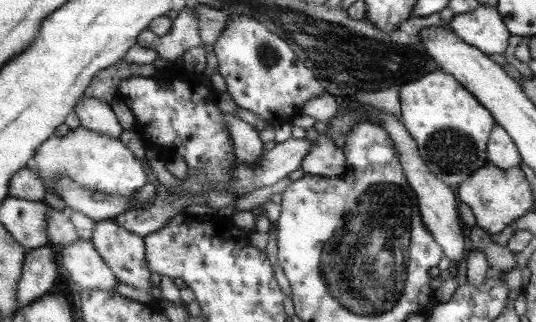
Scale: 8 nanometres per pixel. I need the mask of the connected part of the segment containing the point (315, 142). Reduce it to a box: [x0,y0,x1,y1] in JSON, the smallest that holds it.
[299,127,347,177]

